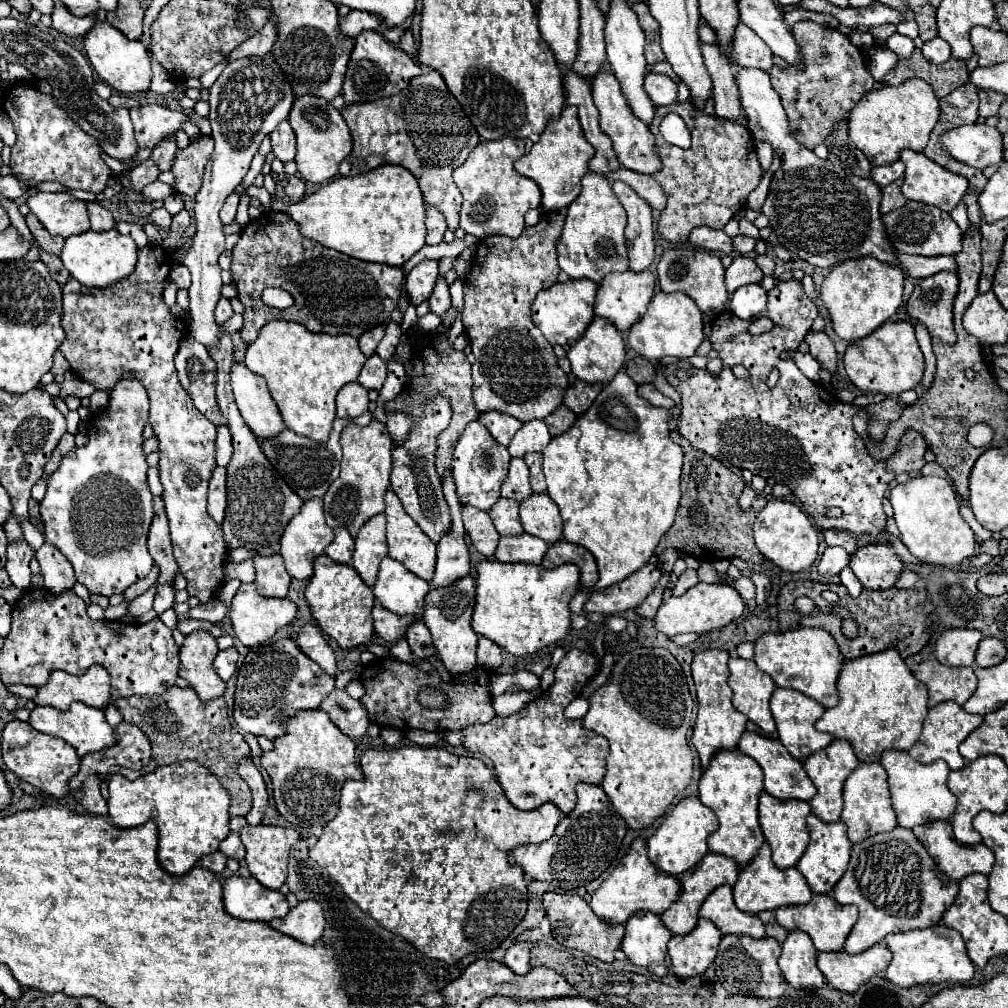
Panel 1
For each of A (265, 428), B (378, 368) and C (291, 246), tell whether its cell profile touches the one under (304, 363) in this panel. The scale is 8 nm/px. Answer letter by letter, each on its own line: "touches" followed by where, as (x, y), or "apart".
A: touches (268, 392)
B: touches (361, 370)
C: touches (304, 326)

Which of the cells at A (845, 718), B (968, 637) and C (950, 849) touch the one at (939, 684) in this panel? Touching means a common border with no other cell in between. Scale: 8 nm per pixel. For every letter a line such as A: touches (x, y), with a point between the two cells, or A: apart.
A: touches (923, 687)
B: touches (950, 666)
C: apart

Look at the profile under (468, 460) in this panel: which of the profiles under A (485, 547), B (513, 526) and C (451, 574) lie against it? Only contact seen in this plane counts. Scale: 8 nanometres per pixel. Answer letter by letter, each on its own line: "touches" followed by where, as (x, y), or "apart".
A: touches (475, 507)
B: touches (494, 504)
C: touches (455, 488)

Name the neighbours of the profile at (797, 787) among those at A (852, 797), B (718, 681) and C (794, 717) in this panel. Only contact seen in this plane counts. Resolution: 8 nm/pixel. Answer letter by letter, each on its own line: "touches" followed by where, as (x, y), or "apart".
A: apart
B: touches (739, 738)
C: touches (788, 751)

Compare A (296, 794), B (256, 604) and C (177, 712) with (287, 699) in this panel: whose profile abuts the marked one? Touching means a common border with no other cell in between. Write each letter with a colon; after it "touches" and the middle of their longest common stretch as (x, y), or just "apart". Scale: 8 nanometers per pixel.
A: touches (291, 718)
B: touches (259, 645)
C: touches (233, 723)

